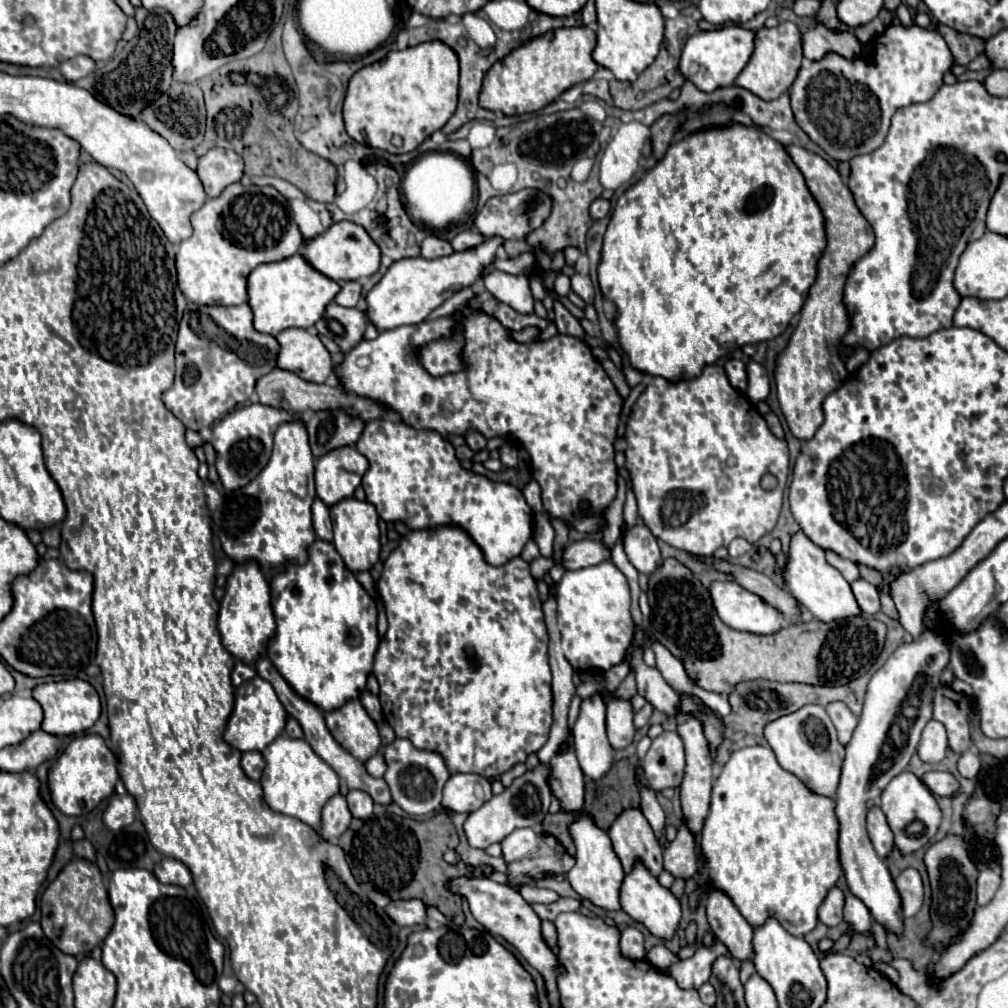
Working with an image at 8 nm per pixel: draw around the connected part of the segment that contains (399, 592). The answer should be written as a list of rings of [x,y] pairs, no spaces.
[[[437,526],[437,528],[429,528],[429,530],[413,530],[401,540],[397,550],[393,550],[389,554],[389,558],[385,560],[383,576],[379,578],[377,588],[379,588],[379,594],[383,598],[385,610],[387,610],[389,628],[375,654],[373,674],[381,686],[379,700],[383,706],[383,714],[387,718],[387,722],[391,724],[391,728],[395,730],[397,738],[411,740],[413,746],[419,750],[429,750],[429,752],[441,754],[447,764],[447,770],[451,774],[469,772],[469,774],[479,774],[485,778],[501,776],[503,772],[511,770],[515,764],[525,762],[529,754],[535,754],[547,742],[549,728],[553,722],[551,720],[552,673],[549,670],[549,658],[547,658],[547,630],[545,630],[545,622],[543,622],[543,610],[541,610],[541,600],[537,594],[535,578],[531,576],[529,564],[523,558],[513,558],[507,564],[495,568],[485,562],[479,546],[461,528]]]

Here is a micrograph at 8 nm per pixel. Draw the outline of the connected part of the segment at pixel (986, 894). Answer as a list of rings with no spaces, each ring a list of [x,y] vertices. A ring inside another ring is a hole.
[[[981,870],[977,876],[977,904],[985,906],[995,896],[997,888],[1001,884],[1001,876],[993,870]]]

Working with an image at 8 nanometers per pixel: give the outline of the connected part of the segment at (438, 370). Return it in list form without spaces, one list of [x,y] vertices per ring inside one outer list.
[[[463,306],[451,314],[455,326],[447,338],[437,338],[435,342],[427,342],[419,348],[419,364],[431,374],[431,376],[445,376],[453,374],[465,368],[463,362],[463,318],[469,318],[471,314],[479,312],[473,306]]]

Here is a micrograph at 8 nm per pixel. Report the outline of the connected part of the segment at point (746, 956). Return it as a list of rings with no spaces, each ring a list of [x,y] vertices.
[[[713,890],[711,894],[707,894],[705,898],[705,908],[707,908],[707,920],[711,924],[711,930],[715,932],[717,940],[721,940],[727,948],[729,948],[729,954],[741,962],[745,960],[751,960],[753,958],[753,928],[749,926],[749,922],[739,914],[739,910],[735,908],[735,904],[723,894],[723,892],[717,892]]]

